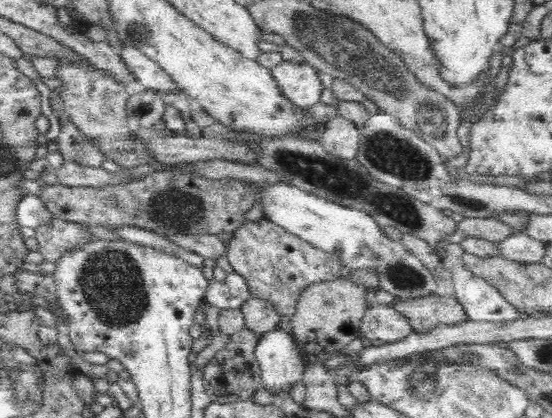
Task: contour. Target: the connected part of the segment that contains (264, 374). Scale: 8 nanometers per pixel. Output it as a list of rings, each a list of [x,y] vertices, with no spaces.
[[[282,329],[261,336],[255,348],[260,381],[270,395],[290,394],[294,384],[303,380],[305,365],[292,336]]]

